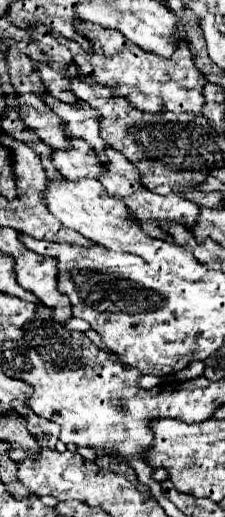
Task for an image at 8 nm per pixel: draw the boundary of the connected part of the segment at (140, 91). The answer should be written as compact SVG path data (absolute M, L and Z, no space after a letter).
M82 19L74 21L74 29L90 41L90 49L82 49L76 41L68 41L62 35L56 35L50 31L64 47L70 49L72 59L78 67L78 73L82 79L92 79L94 83L106 85L116 89L118 95L122 95L126 101L130 101L134 107L146 113L200 113L204 105L202 97L202 87L206 85L204 75L196 69L192 53L188 43L180 43L178 51L170 59L162 59L160 55L150 55L148 51L142 51L142 47L126 41L118 31L108 29L108 27L98 27L94 23L86 23Z

